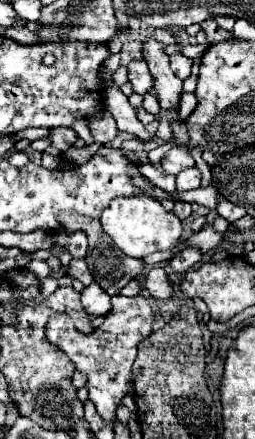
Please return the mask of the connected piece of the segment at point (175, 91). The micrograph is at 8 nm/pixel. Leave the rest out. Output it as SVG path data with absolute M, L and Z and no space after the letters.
M155 39L143 43L143 57L149 63L153 75L155 97L161 105L161 111L171 111L181 105L181 87L183 81L177 79L169 67L169 55L163 53L163 45Z

